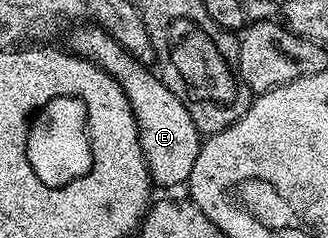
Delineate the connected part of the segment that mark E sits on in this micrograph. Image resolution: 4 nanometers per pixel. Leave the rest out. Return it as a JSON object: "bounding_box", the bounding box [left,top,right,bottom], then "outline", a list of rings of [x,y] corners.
{"bounding_box":[71,26,202,187],"outline":[[[91,26],[80,27],[73,33],[71,50],[82,59],[92,60],[124,86],[130,109],[140,130],[142,153],[153,184],[160,186],[161,183],[164,187],[187,184],[190,169],[194,169],[194,161],[198,161],[202,136],[186,105],[178,97],[174,97],[174,93],[170,93],[170,89],[155,70],[149,69],[143,63],[137,63],[100,26]]]}

